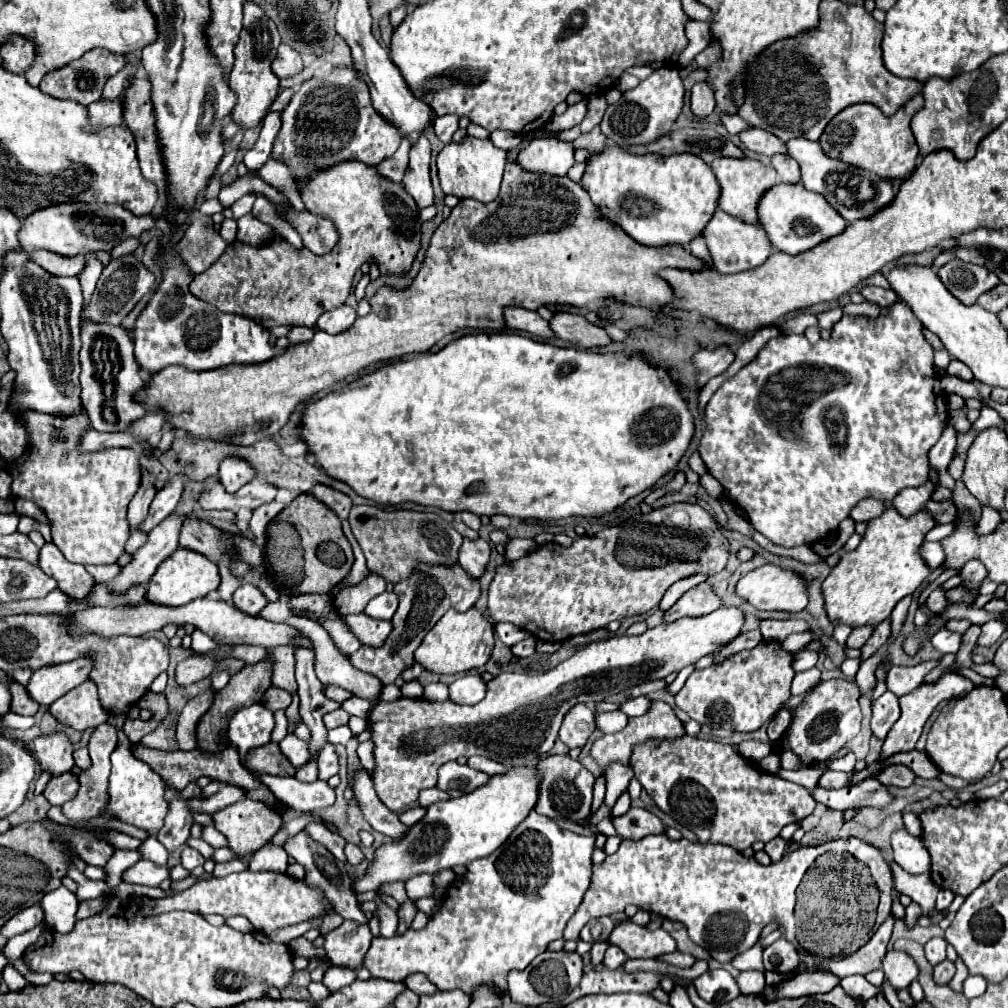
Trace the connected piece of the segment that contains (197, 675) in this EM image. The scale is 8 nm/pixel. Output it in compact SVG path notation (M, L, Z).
M188 658L176 668L176 682L194 684L212 672L212 660L208 658Z

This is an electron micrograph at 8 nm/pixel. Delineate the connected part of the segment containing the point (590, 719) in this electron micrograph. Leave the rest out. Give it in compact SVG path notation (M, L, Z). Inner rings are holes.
M574 706L566 714L558 736L568 748L576 748L576 746L582 748L588 736L594 732L594 728L596 728L594 712L588 706Z

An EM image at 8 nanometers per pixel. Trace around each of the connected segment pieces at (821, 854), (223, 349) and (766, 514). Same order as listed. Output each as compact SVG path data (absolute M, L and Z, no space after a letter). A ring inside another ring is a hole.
M658 834L658 836L646 836L638 842L634 840L622 840L620 848L612 854L612 856L606 856L606 860L600 864L600 866L594 866L594 874L592 874L592 886L588 888L586 896L584 896L584 902L580 904L580 908L576 910L576 914L570 918L566 930L564 930L564 940L578 940L580 938L580 930L584 928L584 924L592 918L598 918L598 916L612 916L616 912L624 912L624 908L628 904L634 904L646 912L652 912L652 914L658 914L662 918L670 918L670 920L678 920L682 922L686 928L688 928L688 934L690 938L700 944L702 948L710 950L712 958L720 960L720 962L730 962L732 956L752 948L758 938L760 938L760 932L766 924L770 924L772 920L776 920L780 926L784 926L784 934L786 934L786 940L792 942L796 946L800 946L800 954L810 954L810 956L816 956L816 958L822 958L822 960L836 960L836 958L844 958L844 956L850 956L854 954L856 950L860 950L870 938L872 934L876 932L880 924L884 922L884 918L888 918L890 914L890 908L892 908L892 890L894 890L894 882L892 882L892 872L890 872L890 866L888 866L888 860L882 856L882 852L878 848L874 848L872 844L860 840L860 838L840 838L840 840L832 840L832 842L826 842L826 844L820 844L816 848L796 848L788 854L782 856L782 860L778 862L772 862L768 866L762 866L760 862L756 862L756 858L746 858L742 852L730 848L730 846L722 846L722 844L692 844L690 840L682 838L682 840L670 840L666 834Z
M164 244L160 264L164 268L162 284L138 316L134 328L134 354L146 372L156 374L166 366L184 366L190 372L202 372L228 364L266 362L274 356L274 350L268 344L270 332L264 326L244 316L222 314L212 304L190 294L188 284L192 282L192 276L184 270L174 248L168 248L168 244Z
M896 302L888 306L888 314L878 316L878 318L866 318L866 316L842 316L842 320L832 328L830 340L820 340L818 344L810 344L806 336L794 336L794 334L780 334L776 338L770 338L766 346L756 354L752 362L748 362L736 376L732 376L728 382L724 382L716 394L710 398L706 404L706 430L700 440L700 456L708 468L708 472L724 486L726 496L742 508L750 524L766 536L770 542L784 546L784 548L794 548L800 544L812 544L816 540L822 540L824 536L832 534L838 530L838 524L848 518L850 510L856 506L856 502L864 498L876 498L882 502L892 502L892 498L908 486L922 486L928 482L928 450L936 444L940 438L948 410L942 398L942 386L940 386L940 376L934 372L934 348L924 336L924 324L914 316L912 308L906 302ZM824 370L838 370L846 378L846 386L840 388L830 388L828 382L824 380Z

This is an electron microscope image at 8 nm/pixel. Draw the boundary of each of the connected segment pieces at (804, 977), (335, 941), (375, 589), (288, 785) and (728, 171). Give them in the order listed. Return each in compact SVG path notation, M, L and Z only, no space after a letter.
M798 972L796 976L764 988L764 998L768 1002L782 1000L782 998L800 998L800 996L812 996L822 994L838 986L838 976L824 974L824 972Z
M344 920L336 930L322 936L326 956L334 966L362 966L362 958L372 942L372 932L368 924L358 924L354 920Z
M370 572L364 580L360 580L356 586L354 584L338 584L340 590L332 596L332 608L338 614L360 614L364 606L368 604L370 598L386 590L386 580L380 574Z
M262 774L260 780L272 790L272 794L282 800L284 804L292 806L294 810L302 812L316 812L330 808L336 802L336 792L326 782L312 782L300 784L296 778L280 778L280 776L266 776Z
M716 158L712 162L712 172L720 184L720 208L732 216L744 218L746 222L756 224L756 202L764 190L776 184L776 170L752 158Z

